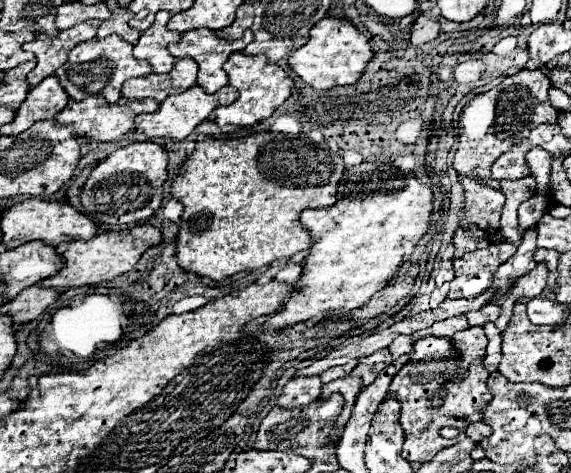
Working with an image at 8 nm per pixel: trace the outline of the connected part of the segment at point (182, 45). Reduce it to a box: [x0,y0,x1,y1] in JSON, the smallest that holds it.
[169,27,254,93]

